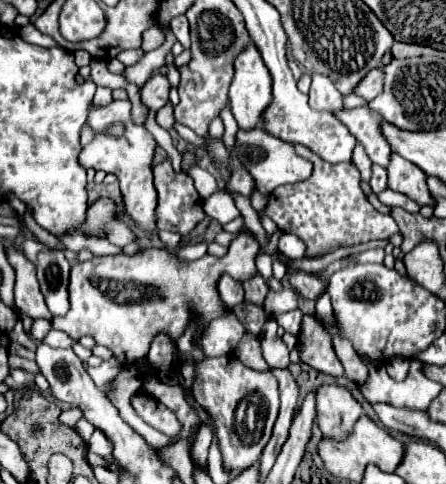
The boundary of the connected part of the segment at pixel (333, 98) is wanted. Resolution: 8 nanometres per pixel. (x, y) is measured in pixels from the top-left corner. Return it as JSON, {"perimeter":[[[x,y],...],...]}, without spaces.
{"perimeter":[[[312,74],[312,88],[310,88],[310,108],[314,110],[326,110],[336,112],[342,110],[342,94],[336,90],[336,86],[320,74]]]}

